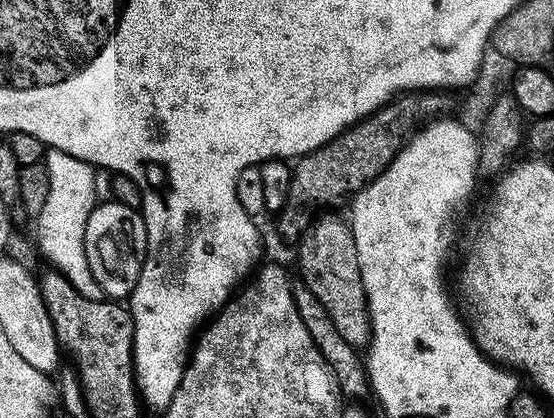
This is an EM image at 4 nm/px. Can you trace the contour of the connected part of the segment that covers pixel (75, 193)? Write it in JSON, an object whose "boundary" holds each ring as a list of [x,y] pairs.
{"boundary":[[[52,149],[46,150],[43,162],[49,174],[49,188],[47,201],[40,213],[35,216],[37,243],[41,246],[50,268],[65,275],[79,294],[86,295],[89,299],[96,299],[101,295],[101,290],[87,265],[85,230],[93,208],[99,202],[98,172],[92,163],[85,163],[79,157],[71,157],[67,153]]]}

